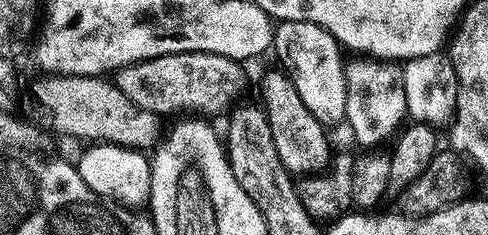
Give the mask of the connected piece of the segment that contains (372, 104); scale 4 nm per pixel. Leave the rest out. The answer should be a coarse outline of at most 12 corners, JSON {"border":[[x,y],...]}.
{"border":[[349,60],[342,109],[358,144],[380,145],[408,112],[404,70]]}

